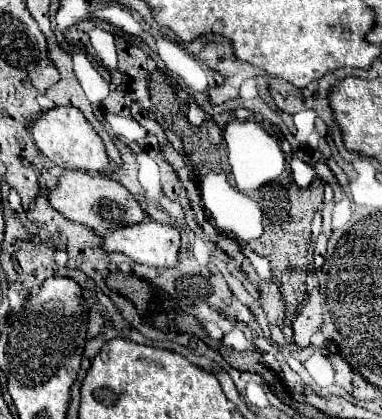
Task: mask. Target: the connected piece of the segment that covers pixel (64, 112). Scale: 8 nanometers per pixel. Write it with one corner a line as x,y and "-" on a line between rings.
55,105
53,109
41,111
35,121
29,123
29,135
39,151
43,151
55,165
63,169
77,169
89,173
105,173
109,167
109,157
105,153
103,141
85,121
83,113
77,107

